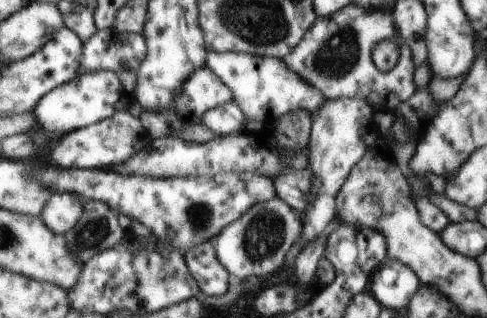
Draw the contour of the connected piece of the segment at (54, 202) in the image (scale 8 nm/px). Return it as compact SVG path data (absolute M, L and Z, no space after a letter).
M53 193L40 217L55 234L64 235L80 220L84 201L73 193Z

